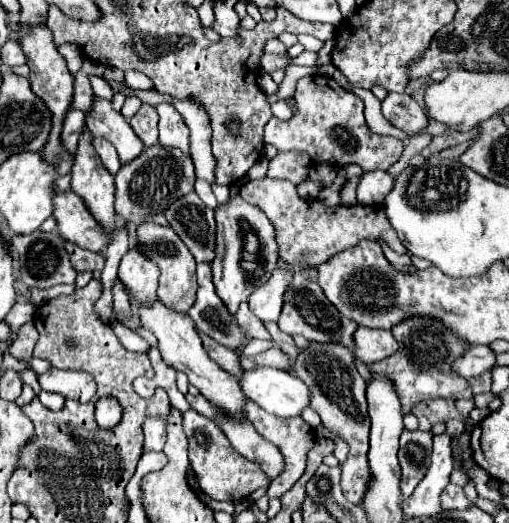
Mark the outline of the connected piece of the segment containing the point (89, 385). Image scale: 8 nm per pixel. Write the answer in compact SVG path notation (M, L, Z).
M49 369L39 375L39 383L45 391L61 393L66 399L77 399L81 403L90 401L95 395L95 381L85 371Z

